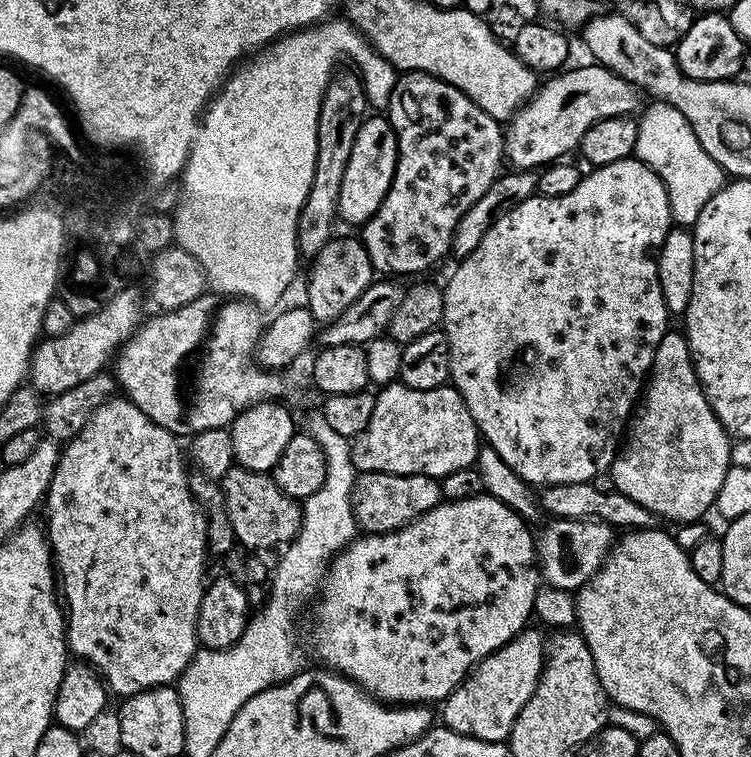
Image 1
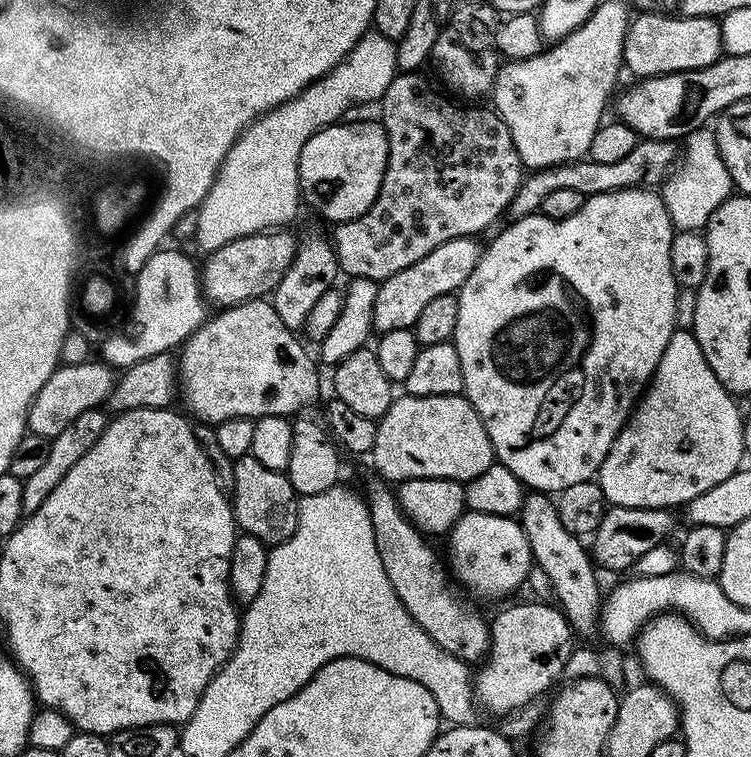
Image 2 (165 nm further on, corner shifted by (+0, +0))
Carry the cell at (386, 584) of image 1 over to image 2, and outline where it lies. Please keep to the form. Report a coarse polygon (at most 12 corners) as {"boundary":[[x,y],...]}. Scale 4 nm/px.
{"boundary":[[465,511],[447,540],[473,597],[500,600],[534,565],[519,519]]}

